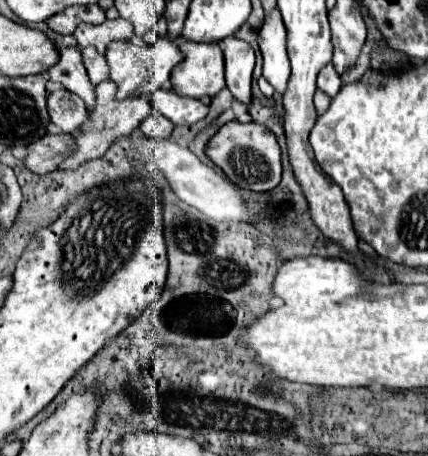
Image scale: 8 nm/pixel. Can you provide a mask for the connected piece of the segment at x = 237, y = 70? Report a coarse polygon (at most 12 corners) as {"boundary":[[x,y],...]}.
{"boundary":[[237,37],[221,43],[233,97],[251,103],[255,51]]}

